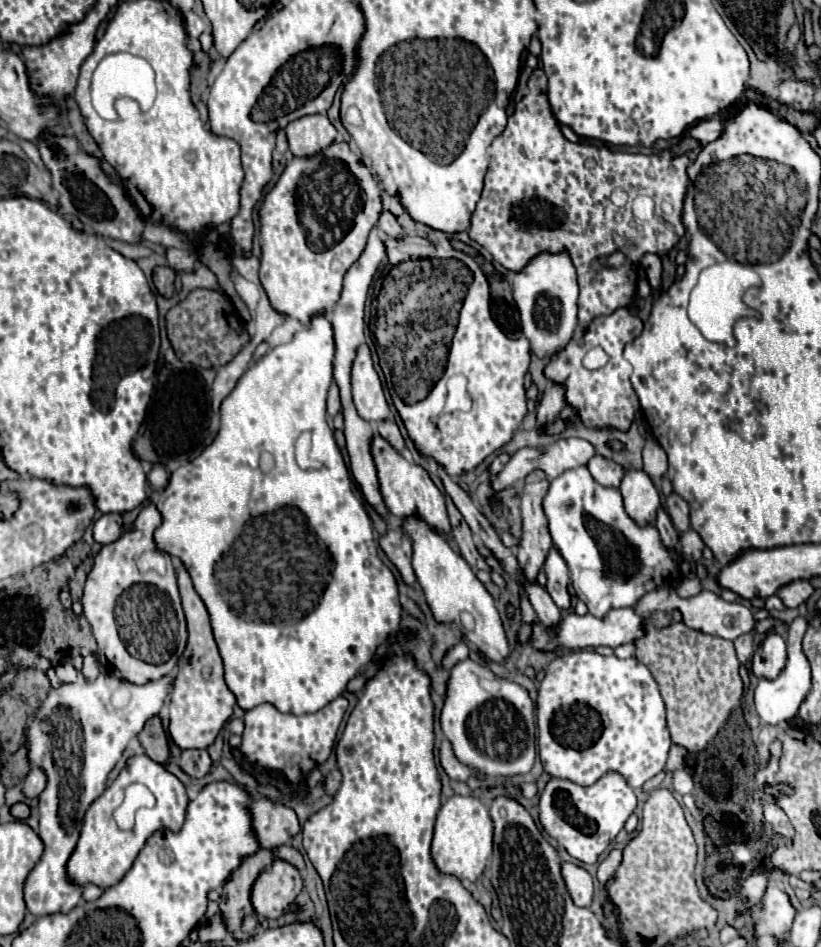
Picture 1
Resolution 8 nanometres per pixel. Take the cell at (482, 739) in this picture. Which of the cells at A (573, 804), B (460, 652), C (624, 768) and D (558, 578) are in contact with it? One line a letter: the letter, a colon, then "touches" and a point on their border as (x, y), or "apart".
A: apart
B: touches (459, 661)
C: touches (536, 736)
D: apart

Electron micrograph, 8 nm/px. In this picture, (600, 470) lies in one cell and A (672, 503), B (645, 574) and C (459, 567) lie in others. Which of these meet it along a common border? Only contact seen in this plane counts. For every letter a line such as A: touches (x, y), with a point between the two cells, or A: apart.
A: apart
B: touches (597, 481)
C: apart

